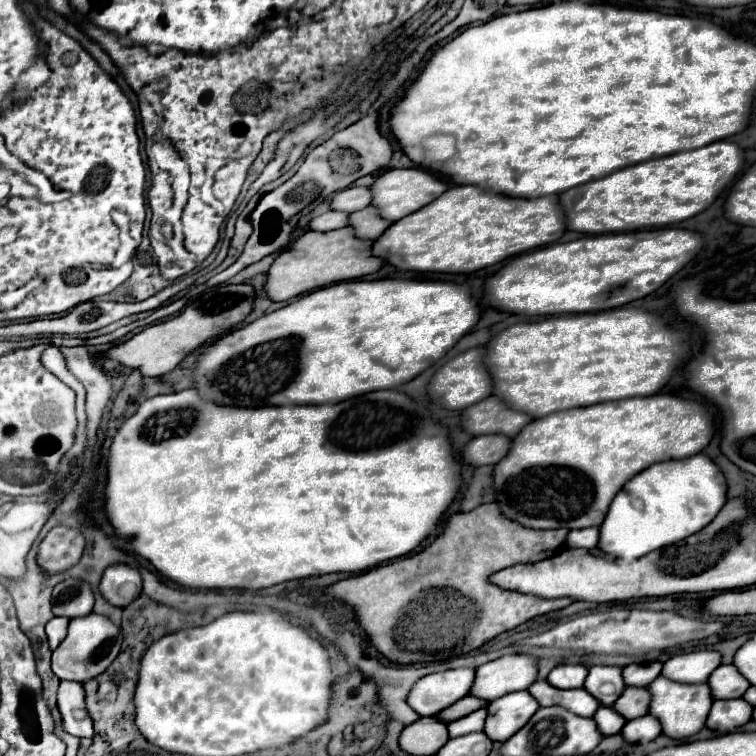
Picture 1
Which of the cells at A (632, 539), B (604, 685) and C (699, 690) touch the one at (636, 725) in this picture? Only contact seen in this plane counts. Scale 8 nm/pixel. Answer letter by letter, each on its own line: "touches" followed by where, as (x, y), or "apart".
A: apart
B: apart
C: touches (657, 721)

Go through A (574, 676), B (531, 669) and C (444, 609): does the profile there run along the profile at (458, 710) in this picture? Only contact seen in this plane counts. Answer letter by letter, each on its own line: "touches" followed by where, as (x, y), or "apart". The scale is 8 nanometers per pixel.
A: apart
B: touches (478, 697)
C: apart

